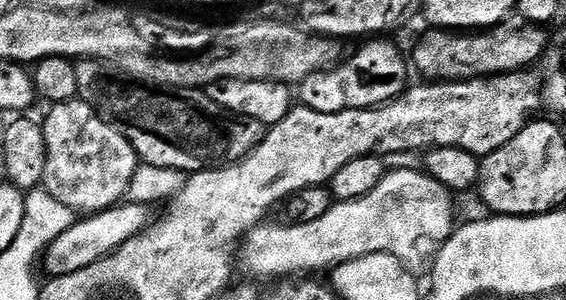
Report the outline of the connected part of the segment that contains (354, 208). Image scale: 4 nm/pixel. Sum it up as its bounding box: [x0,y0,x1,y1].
[238,169,456,275]

